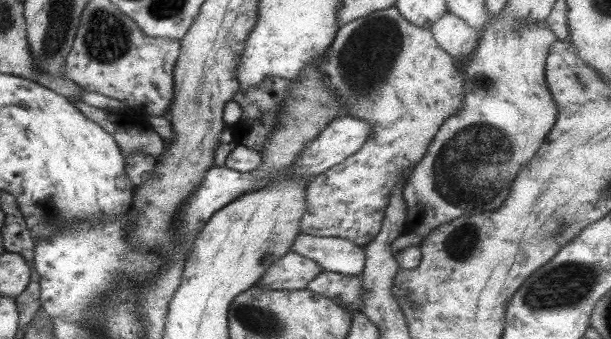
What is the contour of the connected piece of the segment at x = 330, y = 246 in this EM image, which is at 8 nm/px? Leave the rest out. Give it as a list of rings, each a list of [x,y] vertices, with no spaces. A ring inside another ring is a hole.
[[[300,233],[290,250],[312,259],[322,271],[352,276],[360,275],[364,269],[364,248],[345,238]]]

